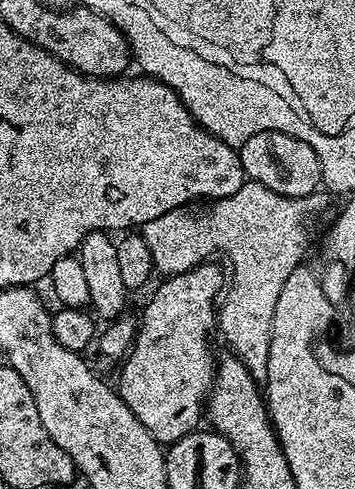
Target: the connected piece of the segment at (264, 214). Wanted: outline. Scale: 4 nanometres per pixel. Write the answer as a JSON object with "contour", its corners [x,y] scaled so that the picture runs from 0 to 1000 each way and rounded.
{"contour":[[[687,368],[676,391],[656,401],[625,403],[592,413],[583,423],[518,423],[468,434],[445,448],[397,462],[397,483],[431,521],[439,552],[456,564],[518,558],[549,544],[580,540],[611,521],[639,526],[651,538],[645,585],[634,603],[639,613],[620,618],[611,636],[611,673],[645,701],[659,728],[690,742],[699,759],[727,779],[749,777],[758,734],[758,701],[766,697],[769,646],[783,605],[803,577],[845,542],[876,493],[887,464],[887,436],[921,419],[924,397],[890,391],[870,399],[820,405],[763,391],[730,372]]]}

